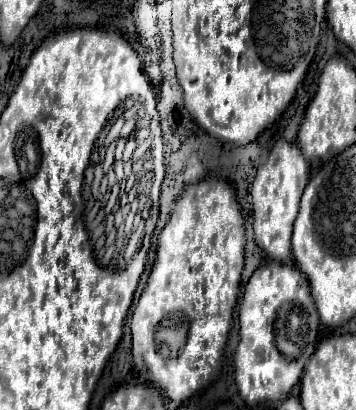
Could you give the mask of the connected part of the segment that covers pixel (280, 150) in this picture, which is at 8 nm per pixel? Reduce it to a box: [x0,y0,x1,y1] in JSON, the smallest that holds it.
[252,138,310,262]

